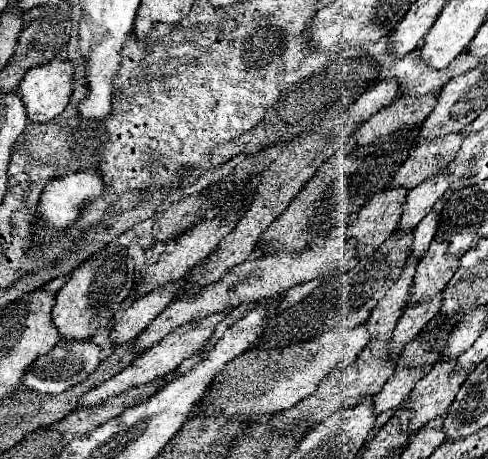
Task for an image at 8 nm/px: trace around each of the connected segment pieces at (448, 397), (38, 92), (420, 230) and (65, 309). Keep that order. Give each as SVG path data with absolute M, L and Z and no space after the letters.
M446 361L446 363L436 363L432 371L426 373L414 385L414 389L406 397L404 409L412 411L412 419L408 421L408 433L410 437L418 433L428 421L440 417L446 413L448 405L452 403L454 395L458 393L462 381L466 379L466 371L460 371L454 379L450 379L452 369L456 367L456 361Z
M50 61L22 77L18 95L32 123L48 123L62 113L72 95L72 73L68 61Z
M434 207L414 229L414 241L412 241L412 247L408 251L408 257L412 259L422 259L422 255L426 253L434 233L436 233L436 227L438 227L438 219L440 219L440 207Z
M108 243L104 251L104 257L88 259L82 267L74 269L68 283L56 295L52 321L64 339L92 339L100 329L108 327L122 301L130 295L134 287L134 263L124 253L124 249L118 243Z

